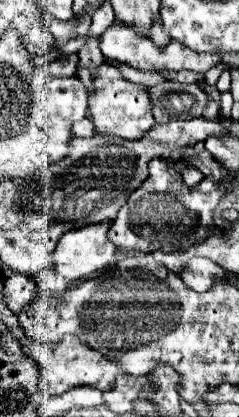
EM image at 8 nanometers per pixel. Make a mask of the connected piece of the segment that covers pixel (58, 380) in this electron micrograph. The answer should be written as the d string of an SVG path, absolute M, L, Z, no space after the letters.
M65 336L61 342L55 342L55 344L27 342L23 346L23 354L29 356L31 360L35 360L37 370L39 370L39 388L45 396L59 396L75 386L93 386L93 388L99 388L101 392L105 392L111 388L111 384L117 376L123 376L119 364L115 364L113 360L107 360L99 352L91 350L77 336Z

